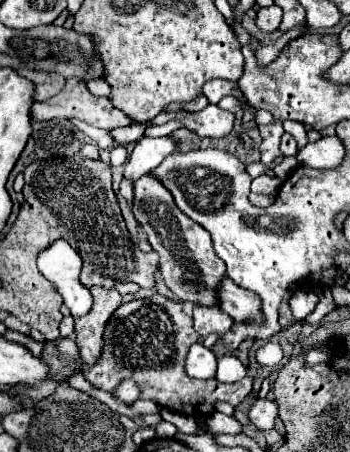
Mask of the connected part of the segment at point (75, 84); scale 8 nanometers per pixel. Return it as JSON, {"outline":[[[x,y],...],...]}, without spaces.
{"outline":[[[66,80],[66,88],[44,102],[34,102],[32,106],[34,120],[52,120],[52,118],[76,118],[90,126],[114,130],[118,126],[130,126],[134,120],[122,114],[112,102],[104,96],[94,96],[78,80]]]}

